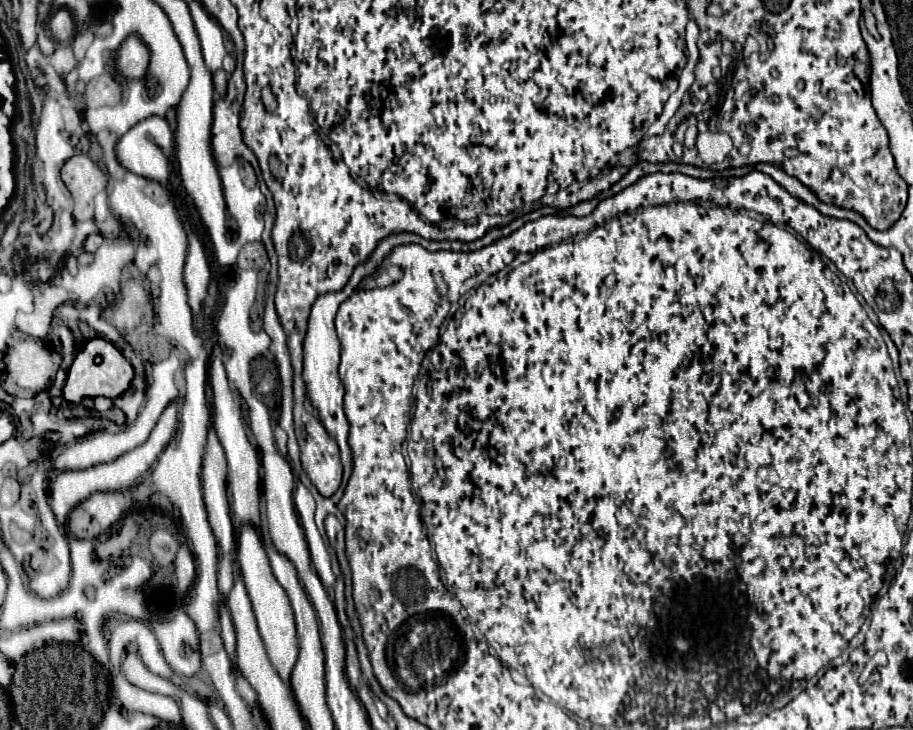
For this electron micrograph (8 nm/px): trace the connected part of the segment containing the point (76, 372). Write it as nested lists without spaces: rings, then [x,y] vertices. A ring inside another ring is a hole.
[[[93,339],[89,341],[75,357],[69,373],[67,383],[63,387],[63,397],[69,403],[79,403],[83,397],[109,397],[115,399],[123,395],[133,381],[133,367],[131,363],[105,339]],[[97,359],[97,363],[95,363]]]

